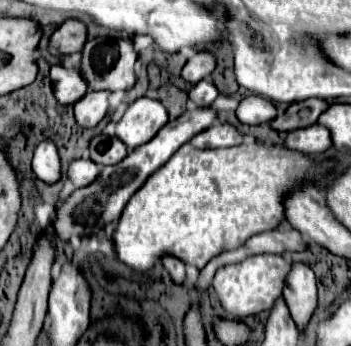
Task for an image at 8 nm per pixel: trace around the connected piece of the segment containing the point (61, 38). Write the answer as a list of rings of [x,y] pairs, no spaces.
[[[69,19],[51,35],[49,43],[57,45],[59,53],[63,55],[77,53],[83,49],[83,43],[85,43],[85,25],[77,19]]]

